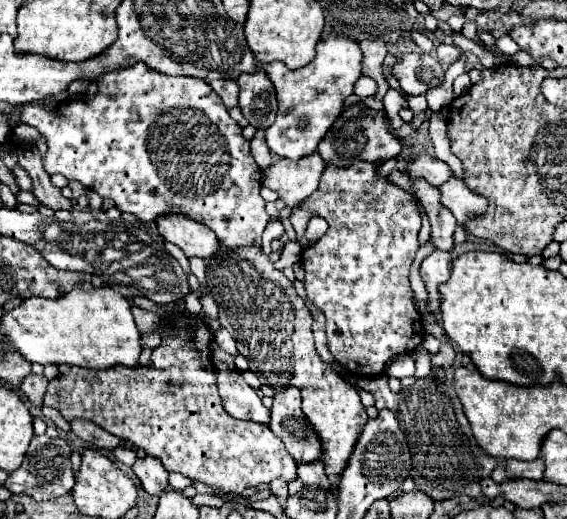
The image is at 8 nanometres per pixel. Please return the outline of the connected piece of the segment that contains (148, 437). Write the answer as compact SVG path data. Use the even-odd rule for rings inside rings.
M179 314L179 316L175 316L173 324L169 326L169 332L161 332L161 344L153 350L151 360L149 360L147 366L135 366L135 368L111 366L111 368L105 368L105 370L85 370L85 368L73 366L69 372L65 372L65 374L61 374L59 378L55 378L55 380L49 382L49 388L47 388L47 394L45 394L43 404L57 408L67 422L71 422L73 418L85 418L85 420L95 422L97 426L101 426L103 430L111 432L113 436L117 436L117 438L121 438L121 440L129 440L133 446L145 450L149 456L159 458L159 460L163 462L163 466L167 468L167 472L179 472L179 474L183 474L183 476L187 476L187 478L191 478L191 480L199 480L199 482L211 486L215 492L241 496L243 490L255 488L255 486L259 486L259 484L269 484L273 478L283 478L285 482L295 480L295 478L297 478L297 464L295 464L295 460L289 456L289 452L285 452L285 446L283 446L281 440L269 430L269 426L257 424L257 422L237 420L237 418L233 418L233 416L223 408L221 396L219 396L219 392L217 392L217 370L215 370L215 366L213 366L213 362L211 362L211 342L213 342L213 332L211 332L211 328L205 324L205 320L201 320L199 316Z

